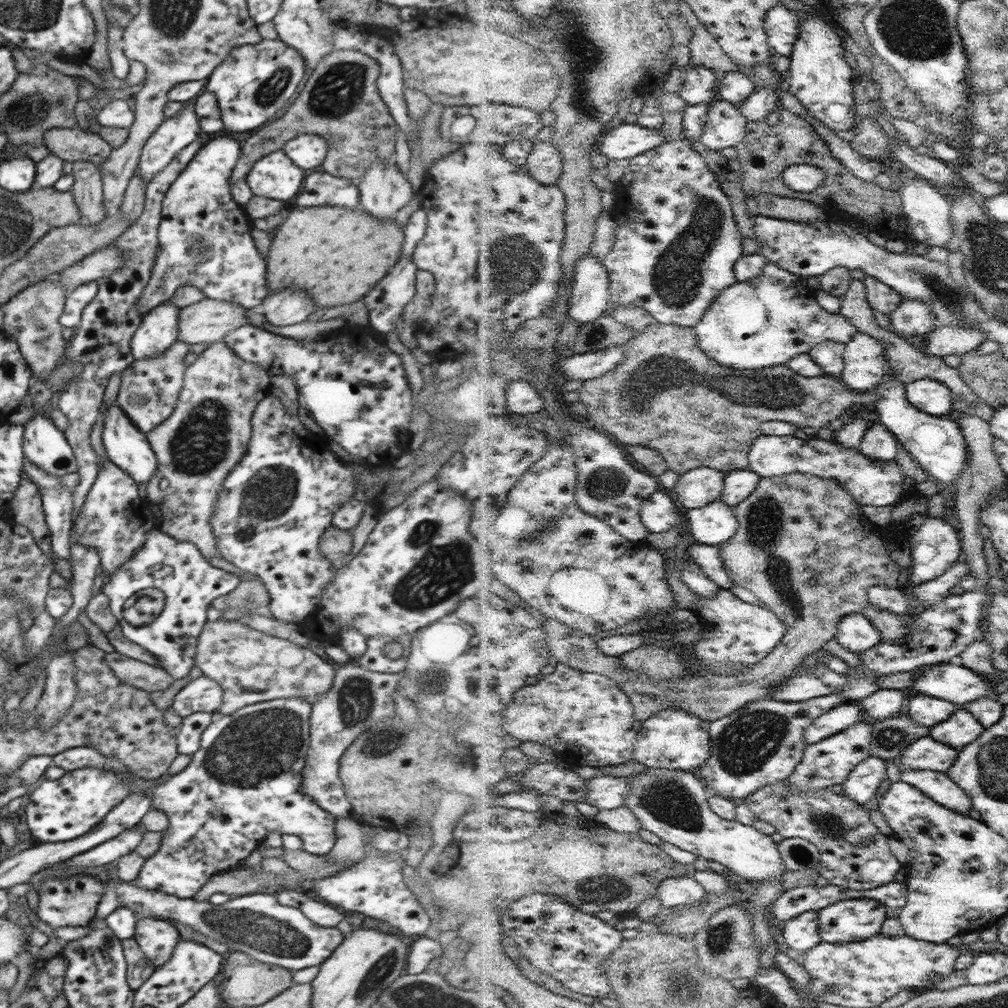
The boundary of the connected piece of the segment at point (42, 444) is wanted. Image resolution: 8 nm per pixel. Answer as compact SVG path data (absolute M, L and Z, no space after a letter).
M47 411L34 414L24 424L23 454L25 461L35 464L48 474L63 477L77 472L74 449Z

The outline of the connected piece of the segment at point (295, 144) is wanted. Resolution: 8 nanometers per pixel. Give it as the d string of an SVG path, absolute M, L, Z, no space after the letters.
M302 134L289 140L282 149L298 168L308 173L321 169L329 146L324 136Z

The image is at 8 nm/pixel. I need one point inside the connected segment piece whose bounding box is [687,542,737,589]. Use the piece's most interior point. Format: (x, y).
(709, 557)

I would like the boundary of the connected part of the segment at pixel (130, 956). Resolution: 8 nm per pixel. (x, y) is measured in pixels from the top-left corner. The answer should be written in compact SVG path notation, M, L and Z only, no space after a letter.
M134 938L122 941L123 955L127 962L126 978L128 986L135 991L139 989L155 971L151 960L142 952Z

